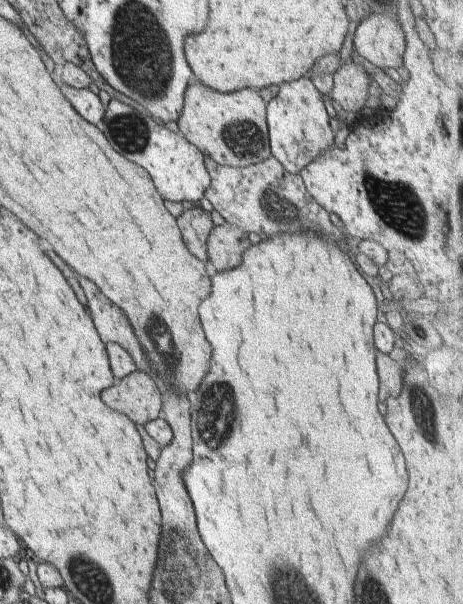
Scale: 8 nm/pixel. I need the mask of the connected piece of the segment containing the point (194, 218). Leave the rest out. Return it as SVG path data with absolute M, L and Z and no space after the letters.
M197 204L188 210L183 210L176 218L182 238L190 252L205 263L208 261L207 240L214 228L210 212L206 212Z

